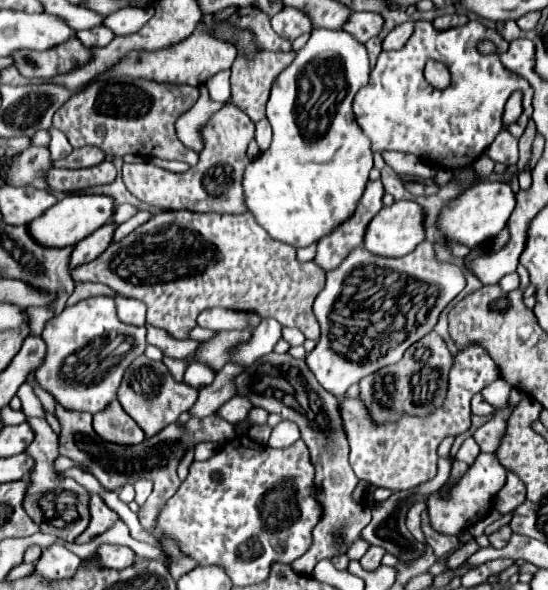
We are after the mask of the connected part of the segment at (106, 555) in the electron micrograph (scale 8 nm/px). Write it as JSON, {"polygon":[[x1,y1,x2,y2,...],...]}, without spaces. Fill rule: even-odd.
{"polygon":[[99,545,97,553,101,557,101,563,111,569,125,569,125,567,133,565,137,559,135,551,129,547,123,547,123,545]]}

